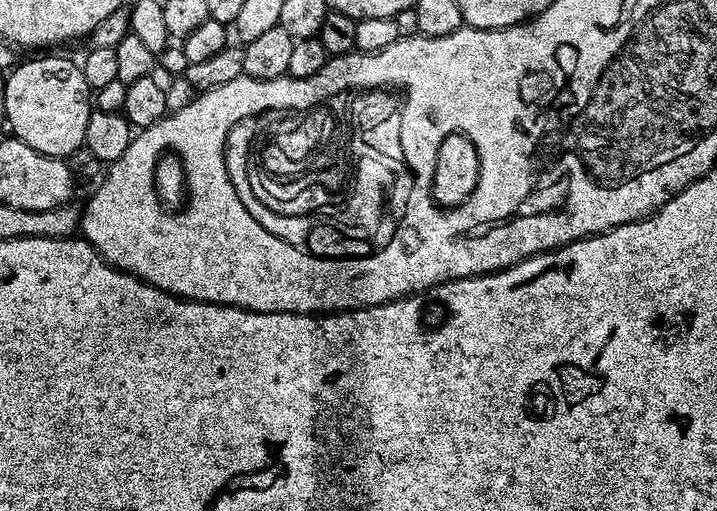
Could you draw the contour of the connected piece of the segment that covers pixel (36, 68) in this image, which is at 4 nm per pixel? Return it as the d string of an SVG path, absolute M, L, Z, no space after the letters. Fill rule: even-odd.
M52 54L41 55L44 56L41 60L17 63L7 73L8 81L3 81L2 84L6 90L6 124L7 127L12 127L11 135L26 142L26 146L38 150L44 156L67 158L84 147L86 122L90 122L94 111L94 96L77 61L67 60L64 56L48 55Z

